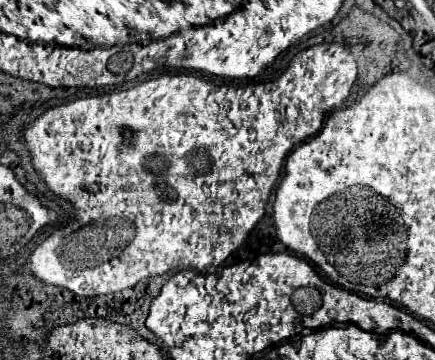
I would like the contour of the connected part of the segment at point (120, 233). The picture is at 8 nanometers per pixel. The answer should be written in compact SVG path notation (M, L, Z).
M322 42L322 44L310 46L306 50L300 50L290 60L288 68L276 80L264 82L264 84L248 84L248 86L236 88L236 86L216 86L216 84L210 84L206 80L200 80L200 78L188 76L188 74L174 74L174 76L164 74L164 76L146 80L124 92L78 98L78 100L72 100L62 106L48 108L36 120L32 120L30 124L24 126L24 136L22 136L24 146L32 156L34 170L42 176L48 190L52 190L56 196L68 200L74 206L76 216L72 218L72 222L68 226L50 234L30 254L26 266L22 270L18 270L18 274L30 274L30 276L38 278L42 284L66 288L78 296L102 296L102 294L112 294L112 292L120 292L126 288L134 288L144 278L150 278L156 274L162 276L168 270L172 270L172 266L174 268L192 268L192 270L200 270L204 274L216 272L228 256L244 244L244 240L248 238L252 228L264 216L266 202L270 198L270 192L272 192L276 180L280 178L280 170L282 170L286 156L292 152L294 146L320 132L326 114L332 112L334 108L340 108L342 102L348 98L348 94L356 82L356 74L358 74L356 60L346 44Z

